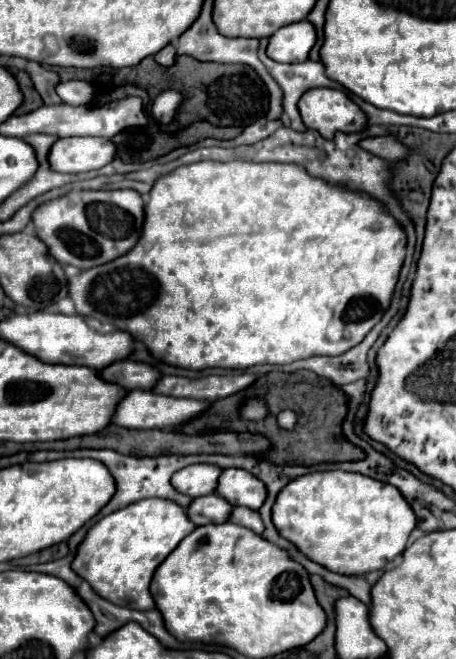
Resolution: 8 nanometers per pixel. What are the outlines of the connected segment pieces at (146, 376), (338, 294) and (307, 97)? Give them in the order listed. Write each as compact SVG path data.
M115 361L109 367L103 367L97 371L97 375L107 381L121 385L127 391L133 389L151 389L153 383L161 377L157 369L153 369L147 363L137 363L137 361Z
M199 161L191 165L181 165L175 171L161 175L153 189L149 191L149 201L145 203L145 219L141 237L131 251L105 263L101 267L91 267L69 279L69 297L75 303L75 311L83 317L95 317L105 323L105 319L119 331L129 331L133 339L161 363L203 371L207 367L223 369L247 369L253 365L287 365L297 359L307 359L313 355L341 355L351 347L359 345L371 327L381 319L389 307L395 283L399 279L399 269L405 259L405 233L399 223L383 209L381 203L369 203L361 195L349 195L341 187L329 187L323 179L313 179L305 175L295 163L249 163L249 161Z
M309 89L299 99L299 113L307 129L315 129L325 139L337 131L357 133L367 125L365 113L339 89Z

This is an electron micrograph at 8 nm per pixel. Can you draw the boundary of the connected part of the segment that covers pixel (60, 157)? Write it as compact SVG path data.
M63 137L51 145L47 159L53 171L95 171L115 159L115 145L101 137Z

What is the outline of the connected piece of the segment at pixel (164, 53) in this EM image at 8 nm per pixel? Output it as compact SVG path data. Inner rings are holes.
M169 43L169 45L165 45L161 51L157 51L157 53L155 53L155 61L157 61L159 65L163 65L163 67L171 67L171 65L175 63L175 45Z

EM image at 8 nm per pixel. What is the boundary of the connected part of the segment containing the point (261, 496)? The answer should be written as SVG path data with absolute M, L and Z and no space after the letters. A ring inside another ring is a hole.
M223 469L221 471L221 477L217 481L217 495L221 495L223 499L227 499L233 507L253 507L253 509L259 509L261 503L265 501L265 485L255 477L251 475L249 471L245 469Z

